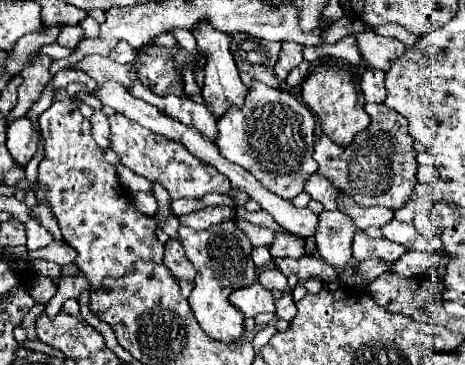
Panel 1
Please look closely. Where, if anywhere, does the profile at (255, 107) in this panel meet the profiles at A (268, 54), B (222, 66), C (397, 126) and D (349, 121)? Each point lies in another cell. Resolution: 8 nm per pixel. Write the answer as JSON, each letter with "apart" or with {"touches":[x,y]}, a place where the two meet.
{"A":{"touches":[264,84]},"B":{"touches":[235,106]},"C":{"touches":[313,156]},"D":{"touches":[310,110]}}

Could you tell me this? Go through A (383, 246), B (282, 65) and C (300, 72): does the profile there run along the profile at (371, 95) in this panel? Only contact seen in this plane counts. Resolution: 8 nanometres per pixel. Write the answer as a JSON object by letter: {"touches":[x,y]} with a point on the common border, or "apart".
{"A":"apart","B":"apart","C":"apart"}

